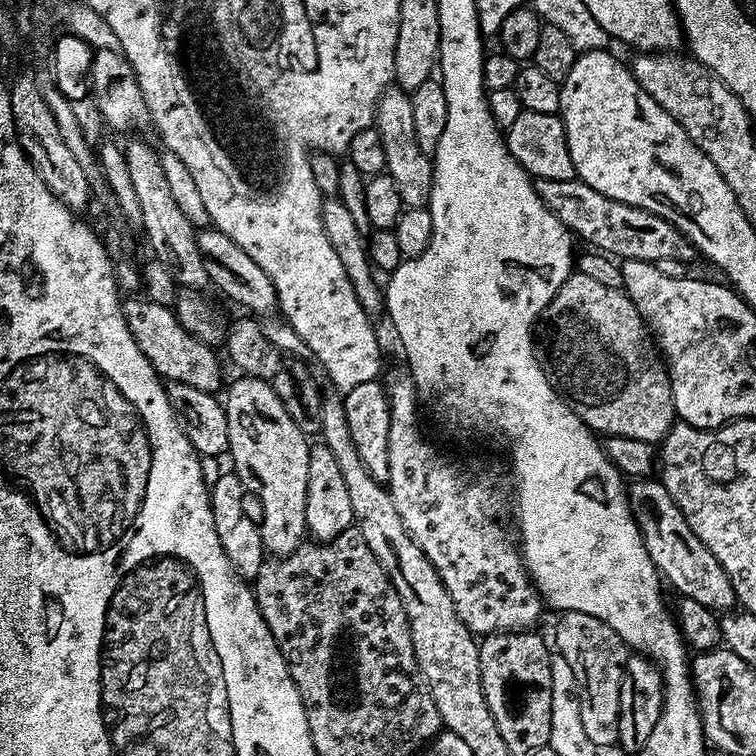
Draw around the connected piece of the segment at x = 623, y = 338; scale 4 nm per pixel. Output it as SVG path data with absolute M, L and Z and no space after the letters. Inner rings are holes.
M580 270L573 271L566 282L562 282L558 294L550 298L534 325L538 366L542 366L542 374L546 374L550 386L554 386L556 393L593 432L605 437L632 438L658 444L678 420L672 383L646 321L638 314L623 287L613 284L607 284L596 276L587 276Z

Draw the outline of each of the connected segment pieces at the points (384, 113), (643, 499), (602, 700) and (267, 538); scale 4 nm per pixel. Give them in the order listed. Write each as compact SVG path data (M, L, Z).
M389 86L376 103L374 127L382 138L382 150L386 154L384 172L398 186L398 194L404 205L410 208L427 208L432 193L433 157L422 154L418 138L414 138L414 112L412 97L399 86Z
M658 478L633 479L627 485L627 490L628 505L642 534L646 554L650 554L661 577L667 583L669 580L680 591L678 593L681 597L700 602L715 614L731 613L737 607L738 601L726 570L722 570L722 562L718 562L718 558L710 554L698 534L690 530L682 510L678 510L663 482Z
M565 611L563 615L556 624L554 648L566 658L567 665L574 670L574 676L577 678L582 693L583 729L597 750L613 747L618 738L620 691L630 649L622 642L622 638L618 638L618 634L614 634L614 630L610 630L606 622L594 618L594 614Z
M238 376L230 386L224 405L227 410L227 426L230 442L227 455L232 456L231 471L242 482L245 493L256 495L260 503L260 512L264 520L259 521L260 536L264 539L265 553L273 557L289 556L305 539L306 529L306 482L307 458L310 447L309 437L300 428L300 424L290 418L278 394L269 381L253 376Z

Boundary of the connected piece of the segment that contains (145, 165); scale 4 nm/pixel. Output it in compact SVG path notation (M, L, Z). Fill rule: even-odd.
M132 140L123 145L126 167L130 169L130 178L138 197L138 207L142 210L139 227L144 228L144 236L152 247L151 255L162 262L166 270L176 279L181 288L209 287L206 266L202 258L202 250L198 250L196 225L182 214L178 202L174 202L174 194L170 191L170 182L166 182L166 172L162 170L161 153L155 152L144 140Z

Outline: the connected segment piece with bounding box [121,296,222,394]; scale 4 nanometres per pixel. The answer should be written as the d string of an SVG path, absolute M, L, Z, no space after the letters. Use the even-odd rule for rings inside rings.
M132 296L128 299L125 299L123 301L123 304L121 305L121 308L123 310L123 316L126 318L127 326L130 327L130 332L134 336L134 340L136 343L138 343L138 348L142 350L144 355L146 355L146 358L149 362L151 362L151 365L154 366L157 373L159 373L161 379L167 380L169 383L176 383L176 384L182 384L186 386L192 386L195 389L198 390L206 390L207 392L211 393L217 393L218 388L222 384L222 366L220 364L219 358L216 356L215 352L217 352L211 345L208 345L206 343L202 343L200 339L196 339L195 336L190 334L184 326L177 320L177 316L175 311L172 308L159 306L159 304L155 303L153 300L149 300L142 296Z

